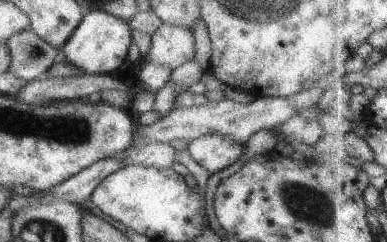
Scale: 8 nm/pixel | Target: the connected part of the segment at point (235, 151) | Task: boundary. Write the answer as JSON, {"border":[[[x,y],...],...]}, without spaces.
{"border":[[[216,133],[191,140],[188,149],[191,157],[212,175],[232,164],[238,165],[244,157],[245,146],[234,137]]]}

